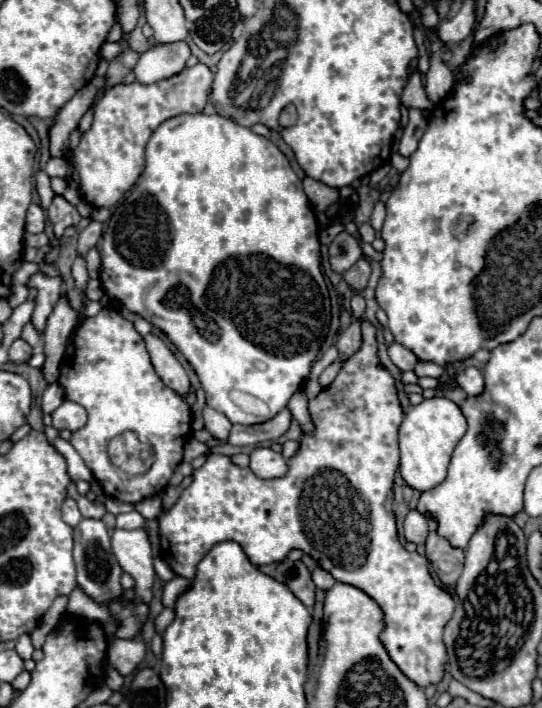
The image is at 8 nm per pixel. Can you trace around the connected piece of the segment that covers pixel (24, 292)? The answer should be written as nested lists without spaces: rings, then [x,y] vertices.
[[[22,262],[22,266],[14,272],[12,284],[10,284],[10,296],[8,296],[8,302],[10,302],[12,308],[16,308],[20,302],[28,300],[28,294],[30,294],[28,280],[36,272],[36,268],[38,266],[32,264],[32,262]]]

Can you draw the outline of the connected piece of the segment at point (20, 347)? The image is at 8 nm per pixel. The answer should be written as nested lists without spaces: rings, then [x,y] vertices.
[[[22,338],[12,342],[12,346],[10,346],[10,360],[12,362],[28,362],[30,356],[32,356],[32,348]]]

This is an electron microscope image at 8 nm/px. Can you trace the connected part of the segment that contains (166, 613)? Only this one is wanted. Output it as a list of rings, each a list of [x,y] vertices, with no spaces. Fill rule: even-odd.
[[[164,608],[164,610],[158,614],[156,622],[154,622],[156,634],[162,634],[162,632],[166,630],[166,626],[168,626],[172,620],[174,620],[174,610],[172,610],[172,608]]]

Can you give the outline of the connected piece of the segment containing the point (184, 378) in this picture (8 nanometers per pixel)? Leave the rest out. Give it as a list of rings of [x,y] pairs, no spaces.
[[[154,334],[144,336],[144,340],[146,340],[146,348],[150,352],[150,358],[152,358],[156,374],[164,380],[166,386],[170,386],[178,394],[186,396],[188,388],[190,388],[188,374],[182,368],[182,364],[176,360],[176,356],[170,352],[170,348],[164,344],[162,338],[158,338]]]

